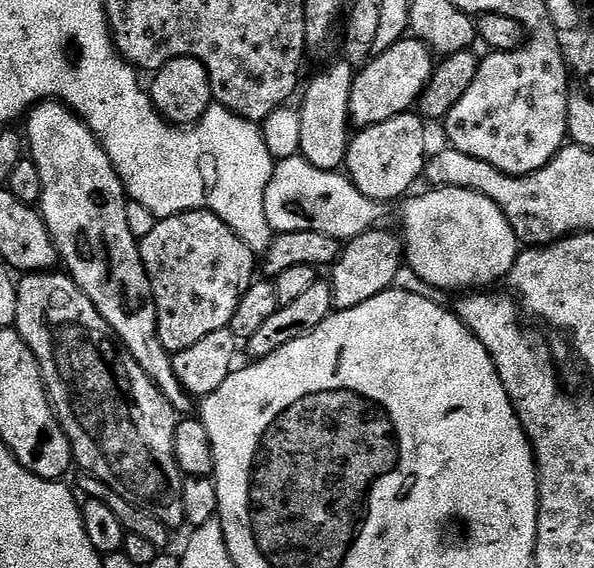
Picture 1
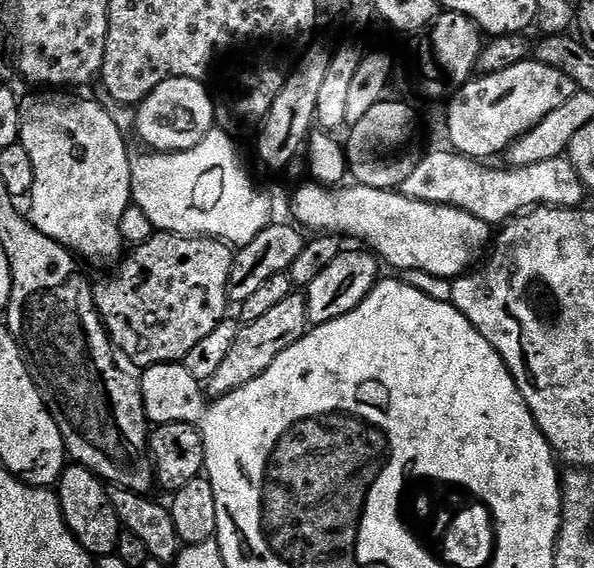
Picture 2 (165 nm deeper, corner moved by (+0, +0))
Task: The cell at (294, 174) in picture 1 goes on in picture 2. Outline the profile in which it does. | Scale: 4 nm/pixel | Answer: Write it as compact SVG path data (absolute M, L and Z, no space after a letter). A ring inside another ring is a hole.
M304 182L299 187L292 196L291 219L301 229L313 228L313 233L335 234L341 238L353 236L387 267L389 264L404 272L422 270L453 281L465 275L485 255L494 236L493 229L474 218L474 214L461 208L443 208L440 204L410 200L396 190L373 190L363 186L340 186L333 190L315 182Z

